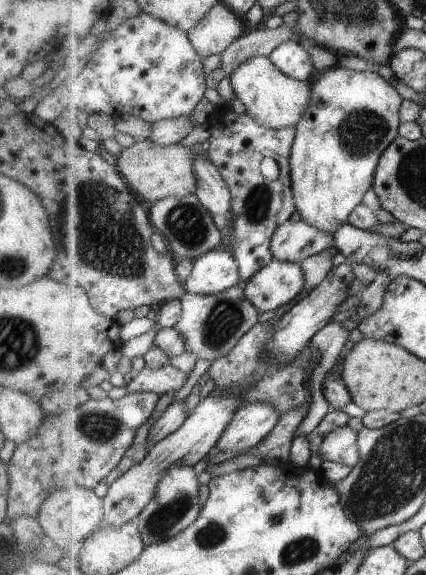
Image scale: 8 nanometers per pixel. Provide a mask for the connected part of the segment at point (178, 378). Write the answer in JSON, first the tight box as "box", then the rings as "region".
{"box":[126,364,189,395],"region":[[[170,364],[157,370],[151,370],[145,366],[139,374],[133,375],[126,388],[128,392],[147,391],[161,395],[183,388],[187,378],[189,378],[189,373],[185,373]]]}

